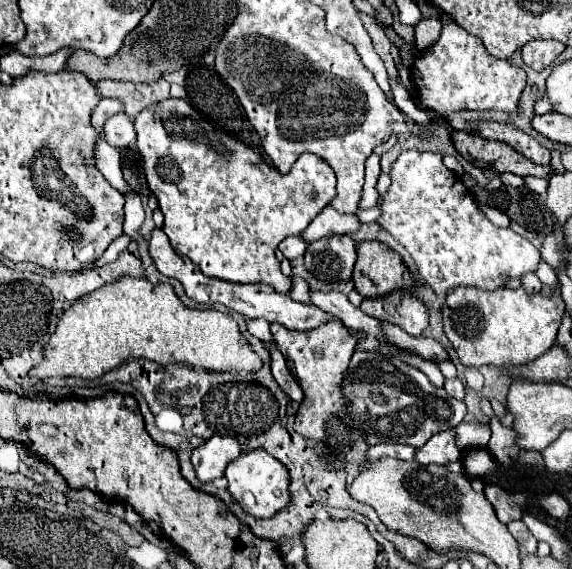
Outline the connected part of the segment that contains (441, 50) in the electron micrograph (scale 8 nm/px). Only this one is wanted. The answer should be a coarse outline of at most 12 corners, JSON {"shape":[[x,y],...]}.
{"shape":[[454,21],[416,55],[418,109],[514,115],[526,73]]}

